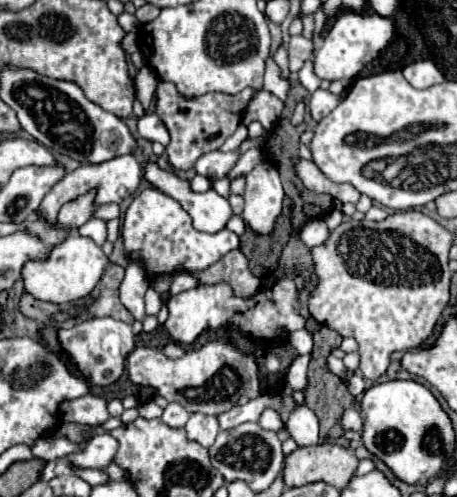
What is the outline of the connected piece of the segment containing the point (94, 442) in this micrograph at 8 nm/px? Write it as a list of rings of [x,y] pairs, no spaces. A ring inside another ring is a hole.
[[[100,433],[94,435],[88,445],[84,447],[82,453],[68,455],[66,461],[74,463],[78,467],[94,467],[94,469],[104,469],[116,455],[118,451],[118,441],[110,433]]]

